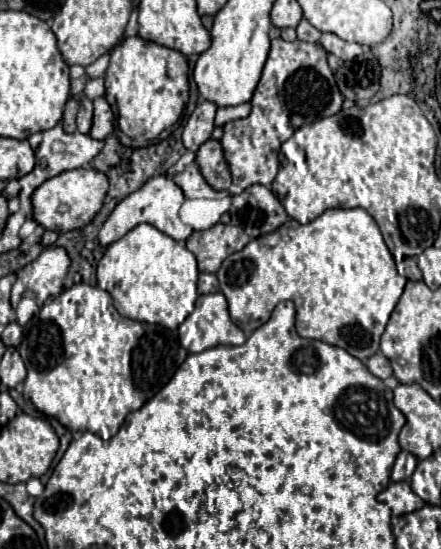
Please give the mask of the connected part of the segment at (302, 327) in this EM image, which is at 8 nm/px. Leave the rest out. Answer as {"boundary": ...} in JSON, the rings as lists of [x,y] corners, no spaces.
{"boundary":[[[332,208],[304,226],[290,220],[278,230],[252,240],[240,252],[230,254],[216,276],[220,280],[220,292],[228,300],[232,322],[246,336],[270,320],[280,300],[292,300],[296,304],[296,332],[302,338],[314,338],[344,348],[362,362],[380,350],[380,336],[406,286],[406,278],[396,272],[394,258],[384,244],[378,224],[364,208]]]}

